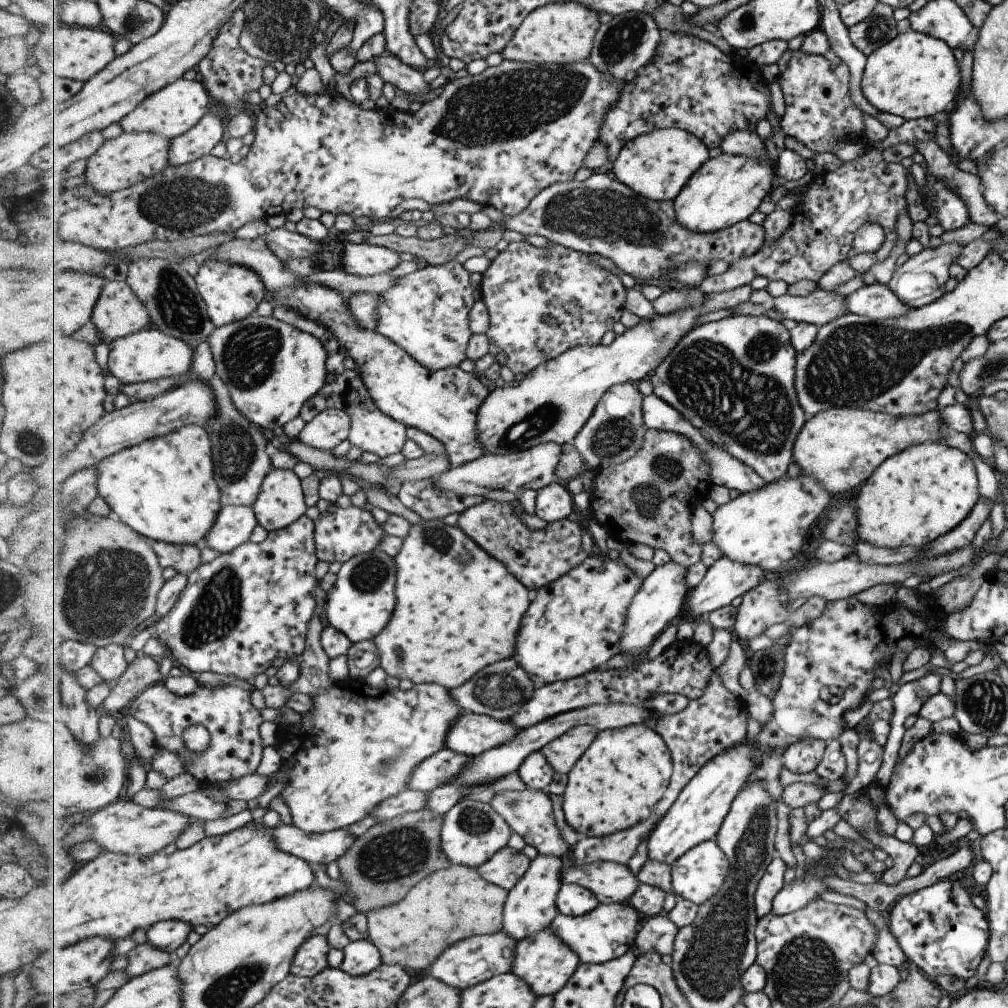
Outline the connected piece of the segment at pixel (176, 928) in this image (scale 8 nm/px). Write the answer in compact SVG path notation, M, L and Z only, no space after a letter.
M179 919L161 921L147 929L147 942L174 953L187 942L193 927L191 923Z

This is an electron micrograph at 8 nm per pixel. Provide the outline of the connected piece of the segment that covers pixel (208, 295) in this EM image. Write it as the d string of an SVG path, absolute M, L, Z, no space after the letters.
M211 258L200 262L195 278L199 292L207 303L211 320L218 327L245 320L257 310L257 306L265 300L265 294L268 292L263 279L256 271Z

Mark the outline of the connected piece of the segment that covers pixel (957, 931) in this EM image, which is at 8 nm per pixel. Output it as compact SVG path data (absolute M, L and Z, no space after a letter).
M955 878L947 879L946 881L938 880L934 884L916 890L915 892L906 894L902 896L900 900L897 900L895 904L891 907L891 910L888 911L888 923L887 928L891 933L891 936L895 939L895 942L899 945L899 948L903 951L907 962L911 962L915 964L915 967L925 976L934 982L935 977L943 974L947 974L947 976L957 976L957 978L968 979L970 976L976 974L976 968L978 967L979 962L981 962L981 957L983 953L986 952L986 948L988 946L988 920L986 919L985 911L981 911L977 909L972 903L971 899L969 899L969 895L967 892L959 885L959 882Z

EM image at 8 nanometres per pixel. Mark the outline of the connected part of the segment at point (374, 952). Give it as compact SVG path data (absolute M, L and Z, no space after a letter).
M369 939L351 941L344 949L341 969L349 974L363 976L378 969L383 964L382 954Z

